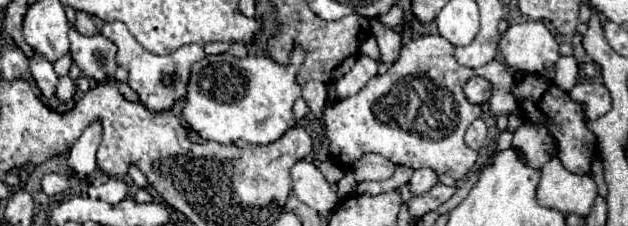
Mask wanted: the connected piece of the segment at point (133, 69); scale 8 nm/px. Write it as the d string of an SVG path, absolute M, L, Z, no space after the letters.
M105 22L101 28L103 34L107 34L115 44L117 44L117 62L121 68L129 72L129 86L141 96L141 102L155 112L169 110L177 100L185 98L185 86L189 80L191 66L205 56L203 48L199 44L185 44L177 52L167 54L167 56L157 56L145 50L135 36L127 30L123 22Z

